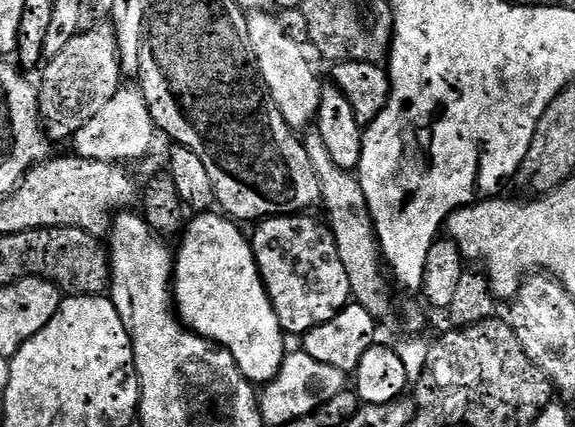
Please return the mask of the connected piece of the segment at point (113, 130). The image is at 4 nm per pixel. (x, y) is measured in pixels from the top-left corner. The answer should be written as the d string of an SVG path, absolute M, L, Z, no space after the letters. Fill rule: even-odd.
M121 87L120 91L78 130L74 137L75 155L87 160L107 160L109 162L128 162L124 160L140 160L152 148L152 139L158 136L158 129L152 123L152 115L148 102L139 87Z

